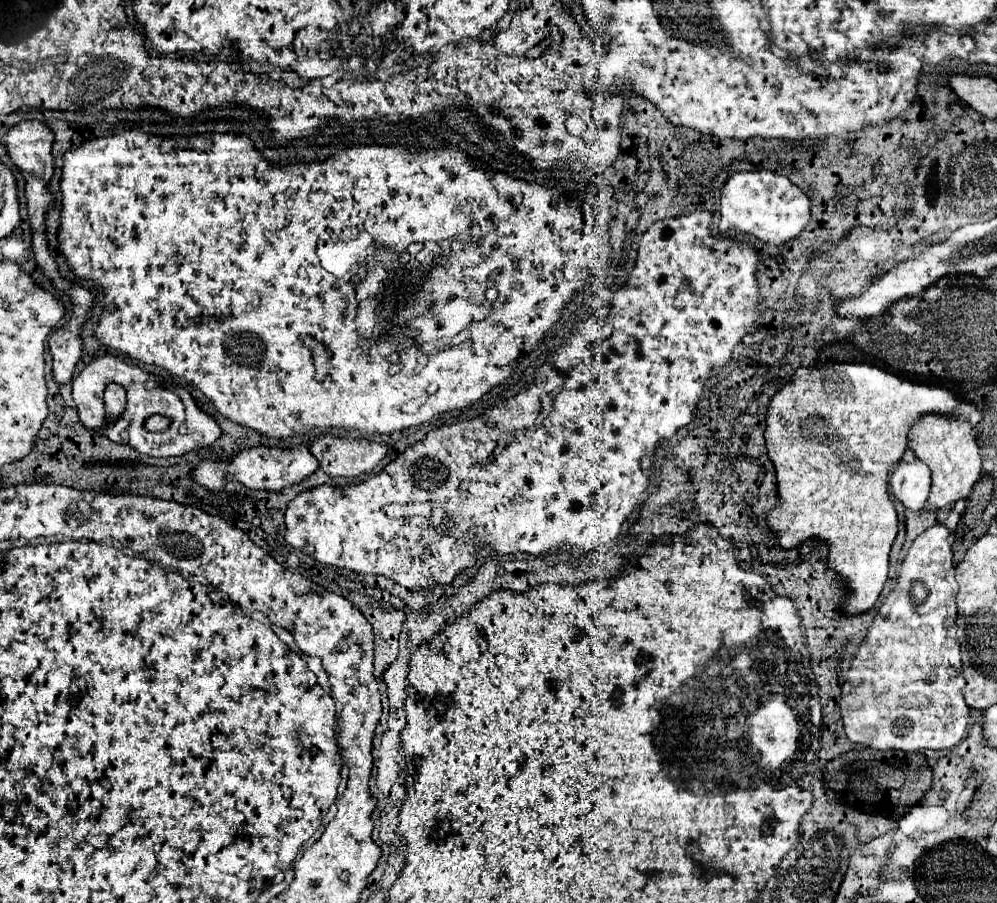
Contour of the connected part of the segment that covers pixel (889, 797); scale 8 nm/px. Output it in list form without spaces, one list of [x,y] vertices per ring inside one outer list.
[[[853,750],[831,760],[823,768],[825,786],[841,796],[841,802],[863,814],[885,814],[899,820],[931,788],[931,768],[921,752]]]

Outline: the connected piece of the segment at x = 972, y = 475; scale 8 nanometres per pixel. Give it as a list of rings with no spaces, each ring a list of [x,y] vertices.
[[[929,412],[921,416],[909,430],[909,448],[919,460],[923,460],[931,470],[931,492],[925,508],[937,510],[955,504],[955,500],[967,498],[973,484],[981,476],[981,456],[977,446],[977,436],[969,420],[959,416],[945,416]]]

